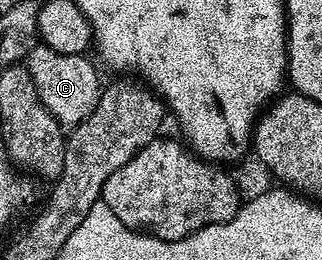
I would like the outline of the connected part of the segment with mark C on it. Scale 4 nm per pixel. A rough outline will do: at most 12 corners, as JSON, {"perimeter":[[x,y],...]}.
{"perimeter":[[42,43],[26,58],[38,95],[61,125],[94,111],[102,80],[85,54]]}

